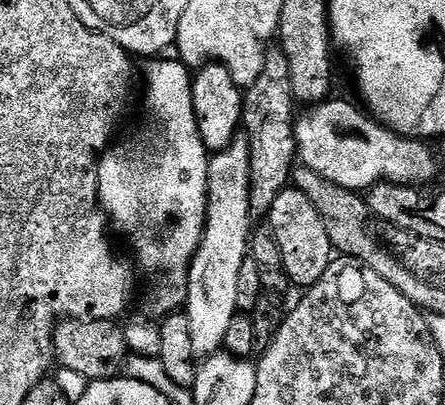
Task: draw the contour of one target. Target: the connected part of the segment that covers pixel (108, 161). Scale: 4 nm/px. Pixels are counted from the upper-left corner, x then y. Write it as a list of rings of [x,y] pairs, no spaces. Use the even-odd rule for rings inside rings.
[[[152,57],[144,67],[144,103],[148,106],[148,124],[137,135],[113,142],[100,157],[96,166],[100,206],[114,228],[115,234],[128,235],[128,243],[140,262],[140,267],[156,275],[144,307],[152,315],[163,317],[179,312],[186,303],[188,265],[196,255],[204,236],[204,222],[208,212],[208,160],[210,153],[204,148],[194,117],[192,75],[179,58]]]

